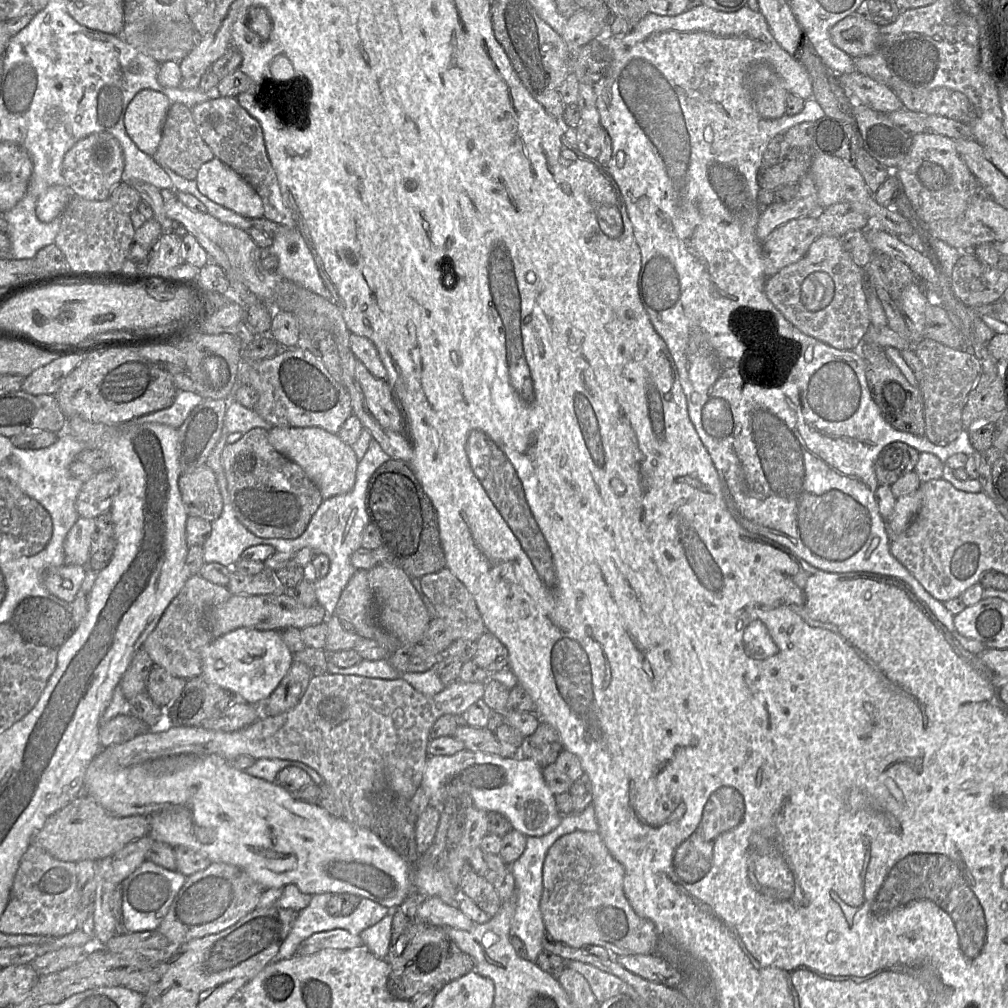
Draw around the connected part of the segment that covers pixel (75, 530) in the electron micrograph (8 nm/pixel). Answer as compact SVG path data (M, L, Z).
M78 518L64 541L64 564L87 567L91 536L94 529L94 519Z

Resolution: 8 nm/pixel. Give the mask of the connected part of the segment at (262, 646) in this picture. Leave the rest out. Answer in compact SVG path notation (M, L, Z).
M237 628L214 638L202 649L201 660L201 677L230 692L236 701L252 705L265 704L294 661L279 631L251 628Z

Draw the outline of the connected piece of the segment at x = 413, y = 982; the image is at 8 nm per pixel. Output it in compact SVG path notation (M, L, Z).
M412 888L398 907L390 909L393 910L393 919L386 957L389 965L387 990L398 1000L412 1001L425 993L436 994L447 983L475 968L475 960L456 945L445 928L422 921L417 916L417 909L425 899L416 888Z

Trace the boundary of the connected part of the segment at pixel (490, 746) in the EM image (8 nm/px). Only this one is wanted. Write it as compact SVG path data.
M458 725L453 736L462 741L465 748L471 751L480 751L499 757L513 757L518 755L519 749L502 744L495 733L488 728Z

